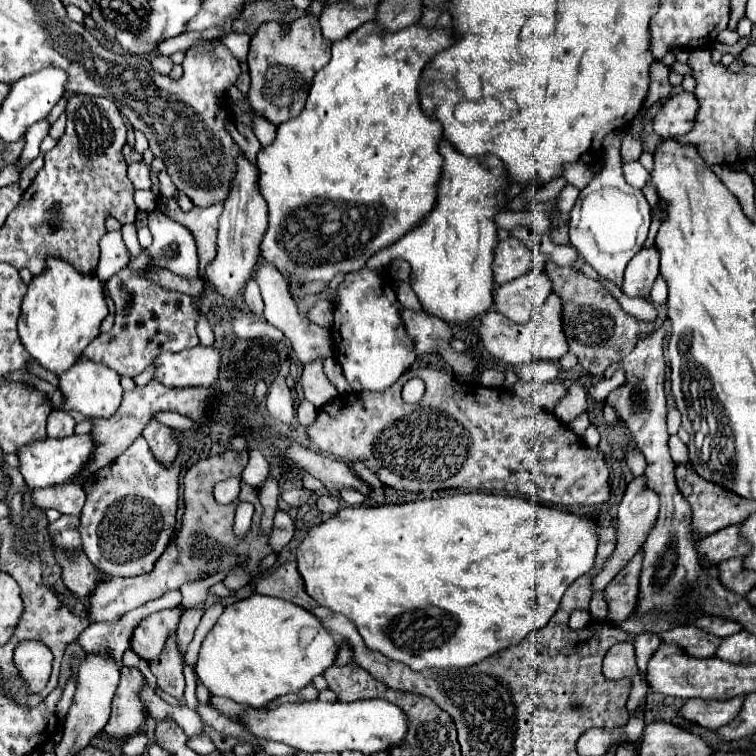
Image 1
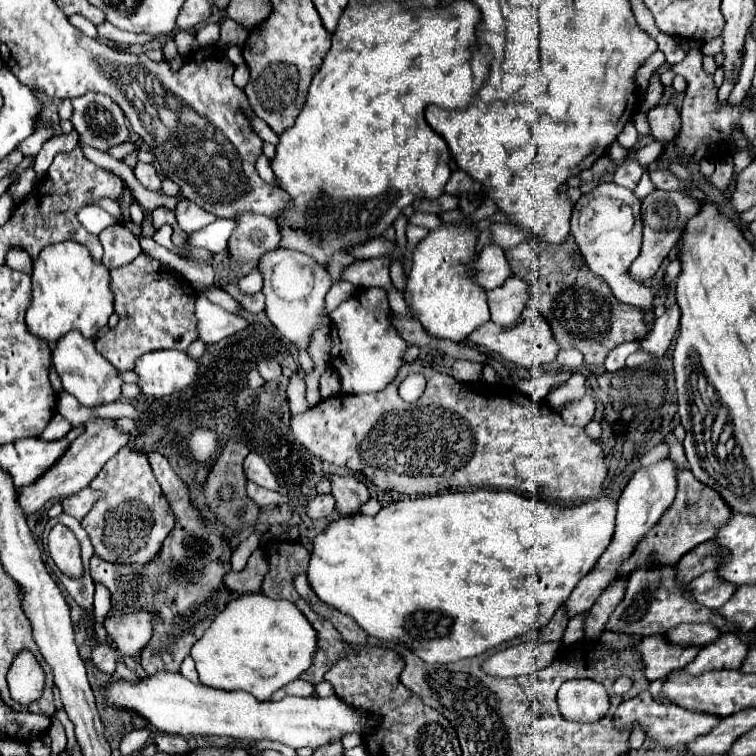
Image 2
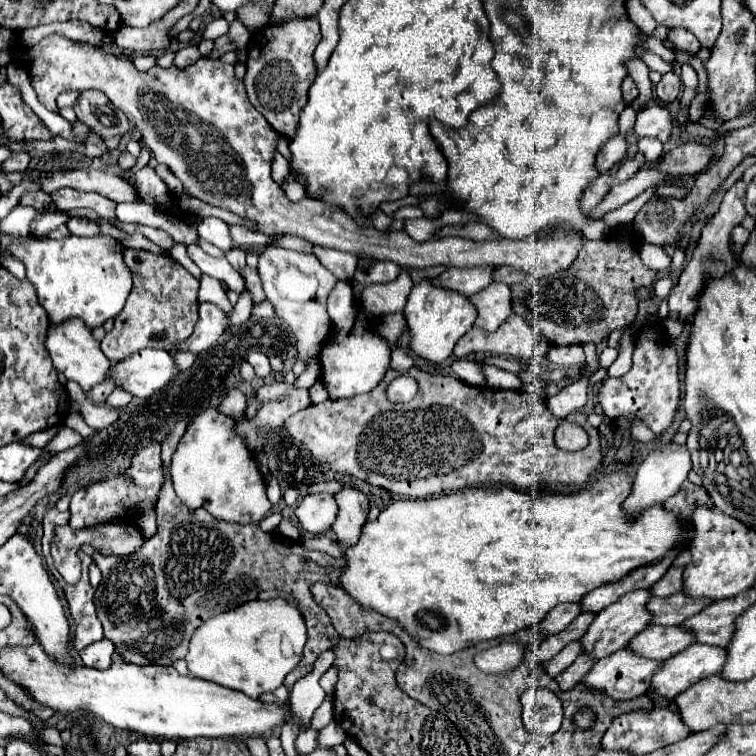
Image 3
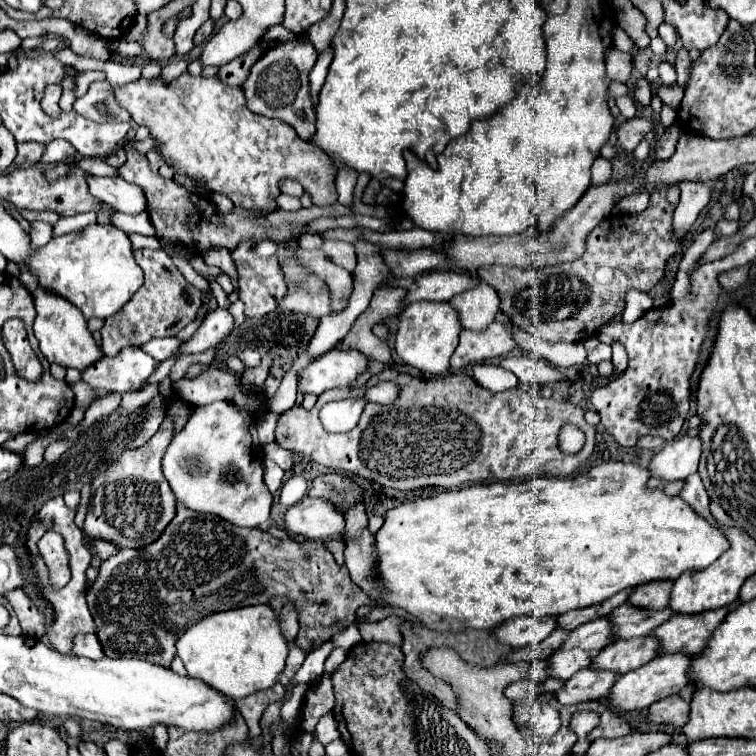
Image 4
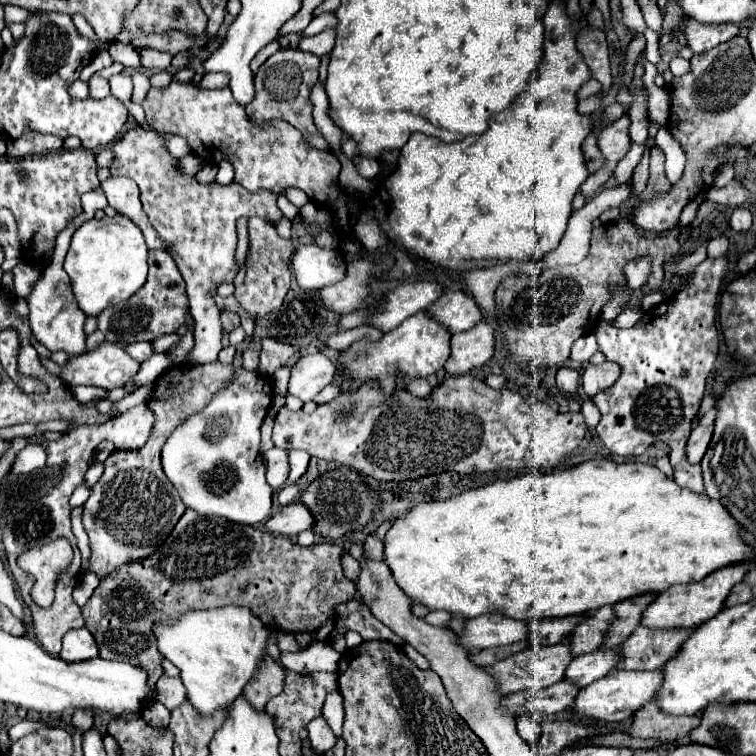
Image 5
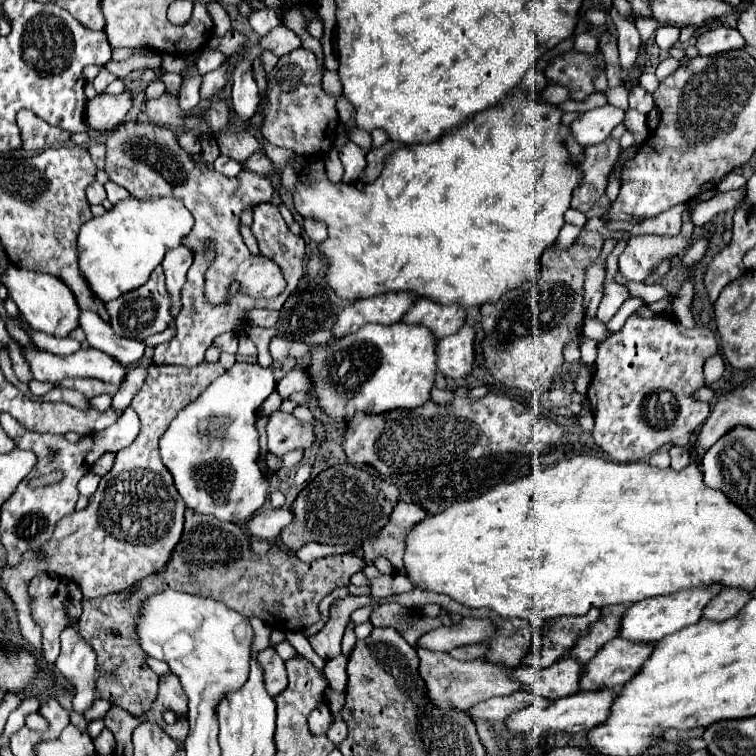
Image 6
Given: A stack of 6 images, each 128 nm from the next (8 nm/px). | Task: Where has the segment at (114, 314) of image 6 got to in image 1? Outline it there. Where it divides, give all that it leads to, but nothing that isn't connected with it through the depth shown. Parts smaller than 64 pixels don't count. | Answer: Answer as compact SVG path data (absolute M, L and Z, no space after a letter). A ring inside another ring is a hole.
M124 268L118 274L114 274L108 282L106 282L106 290L110 294L110 298L114 300L116 306L116 322L114 328L106 334L96 336L84 350L84 356L94 360L94 362L102 362L108 364L110 368L114 368L120 376L138 376L144 368L150 366L150 362L162 354L162 352L180 352L186 348L194 348L198 346L198 334L196 334L196 322L200 318L200 308L194 304L194 298L188 294L180 294L176 290L166 290L156 282L150 282L148 278L142 278L144 274L140 270L134 268Z

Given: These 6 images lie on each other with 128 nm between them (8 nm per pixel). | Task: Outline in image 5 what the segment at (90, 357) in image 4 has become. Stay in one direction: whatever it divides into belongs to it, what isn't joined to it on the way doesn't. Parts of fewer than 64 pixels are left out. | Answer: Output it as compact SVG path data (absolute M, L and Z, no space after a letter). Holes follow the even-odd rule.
M100 187L95 188L81 196L83 212L75 217L73 221L56 238L56 246L52 255L52 261L48 268L40 274L36 284L32 286L32 292L26 296L28 308L30 308L30 328L32 334L50 350L68 350L68 356L78 356L86 352L86 334L84 334L84 312L80 312L80 306L76 304L76 296L72 296L72 286L68 284L68 274L64 272L63 262L68 252L69 245L76 228L84 222L94 218L97 210L104 210L108 201Z

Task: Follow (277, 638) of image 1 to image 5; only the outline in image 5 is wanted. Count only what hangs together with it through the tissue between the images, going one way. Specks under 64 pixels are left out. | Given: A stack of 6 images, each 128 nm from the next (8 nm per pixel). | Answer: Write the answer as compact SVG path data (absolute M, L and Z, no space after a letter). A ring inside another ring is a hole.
M224 606L224 608L210 608L210 610L188 610L180 614L170 624L154 624L154 636L160 654L170 660L178 670L182 684L188 690L188 702L200 714L212 714L218 708L230 706L244 690L246 682L252 678L258 662L266 654L266 640L270 628L266 628L248 608L240 606Z

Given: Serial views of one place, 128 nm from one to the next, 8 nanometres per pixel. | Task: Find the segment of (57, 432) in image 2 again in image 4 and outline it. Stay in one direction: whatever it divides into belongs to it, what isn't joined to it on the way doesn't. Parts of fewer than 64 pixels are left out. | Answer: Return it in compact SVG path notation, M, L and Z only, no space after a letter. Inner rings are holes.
M18 434L18 436L14 436L12 440L8 440L8 442L4 442L2 444L2 448L8 448L10 452L16 452L16 454L20 454L32 440L36 440L36 436L34 434Z

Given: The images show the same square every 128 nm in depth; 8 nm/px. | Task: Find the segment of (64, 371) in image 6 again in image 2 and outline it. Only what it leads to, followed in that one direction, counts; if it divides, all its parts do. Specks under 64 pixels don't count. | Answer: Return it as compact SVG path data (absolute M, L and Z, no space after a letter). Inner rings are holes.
M148 352L148 356L140 356L136 360L134 374L138 376L138 388L146 396L168 396L192 384L198 374L198 362L192 360L186 352Z

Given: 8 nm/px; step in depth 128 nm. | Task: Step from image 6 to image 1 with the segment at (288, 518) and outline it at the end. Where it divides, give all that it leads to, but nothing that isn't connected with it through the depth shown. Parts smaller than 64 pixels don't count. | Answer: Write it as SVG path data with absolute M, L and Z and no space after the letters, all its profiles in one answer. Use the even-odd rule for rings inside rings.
M322 494L318 500L316 500L316 506L320 512L326 512L326 514L334 514L340 506L340 500L334 498L334 496L328 496L328 494Z

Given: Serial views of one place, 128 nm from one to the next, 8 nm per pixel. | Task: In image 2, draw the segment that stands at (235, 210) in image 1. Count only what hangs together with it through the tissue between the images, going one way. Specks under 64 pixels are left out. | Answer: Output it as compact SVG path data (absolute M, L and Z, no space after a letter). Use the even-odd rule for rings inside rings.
M244 214L238 220L238 228L230 240L230 260L232 262L256 262L270 250L280 246L280 228L268 216Z

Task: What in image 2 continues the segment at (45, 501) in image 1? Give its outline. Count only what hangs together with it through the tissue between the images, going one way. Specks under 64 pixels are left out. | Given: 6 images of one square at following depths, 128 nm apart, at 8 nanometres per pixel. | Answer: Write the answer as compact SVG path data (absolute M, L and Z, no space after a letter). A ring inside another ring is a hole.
M82 488L78 494L64 498L62 506L64 506L66 514L74 516L76 520L82 520L92 510L92 504L96 504L98 498L100 498L100 492L96 492L92 488Z

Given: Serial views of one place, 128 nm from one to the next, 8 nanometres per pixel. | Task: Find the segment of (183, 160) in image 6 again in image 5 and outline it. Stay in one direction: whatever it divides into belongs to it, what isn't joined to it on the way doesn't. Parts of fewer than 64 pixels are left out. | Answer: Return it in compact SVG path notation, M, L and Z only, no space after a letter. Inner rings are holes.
M136 126L126 130L112 146L114 160L110 166L112 176L128 176L140 188L140 200L150 224L156 228L172 248L174 262L186 280L186 292L190 312L196 322L196 346L190 354L190 364L208 364L218 358L222 350L222 324L220 308L214 302L216 286L232 282L238 274L236 264L236 220L240 216L266 216L272 222L282 218L276 206L274 192L248 192L244 186L230 182L222 186L218 182L200 184L196 176L186 176L178 170L178 158L174 158L164 138L148 128Z

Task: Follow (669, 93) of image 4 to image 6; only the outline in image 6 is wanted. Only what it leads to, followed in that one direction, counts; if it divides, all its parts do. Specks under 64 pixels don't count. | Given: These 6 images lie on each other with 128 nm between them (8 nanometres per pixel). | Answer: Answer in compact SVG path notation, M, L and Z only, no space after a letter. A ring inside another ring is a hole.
M720 26L714 30L704 30L696 42L696 48L704 56L728 52L728 50L740 50L740 48L744 48L744 38L740 36L740 32L736 28Z

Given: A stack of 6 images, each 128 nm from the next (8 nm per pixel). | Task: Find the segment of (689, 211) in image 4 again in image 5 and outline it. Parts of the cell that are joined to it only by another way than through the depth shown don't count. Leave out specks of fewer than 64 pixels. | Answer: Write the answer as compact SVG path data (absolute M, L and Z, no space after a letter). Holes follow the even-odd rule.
M668 127L658 130L655 144L665 154L665 173L669 181L674 184L682 177L686 163L686 156L680 148L680 144L670 134Z

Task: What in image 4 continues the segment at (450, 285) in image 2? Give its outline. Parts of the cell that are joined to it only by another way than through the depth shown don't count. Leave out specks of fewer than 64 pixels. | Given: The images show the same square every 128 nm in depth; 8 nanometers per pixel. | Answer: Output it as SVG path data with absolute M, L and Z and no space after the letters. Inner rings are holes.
M414 302L400 314L400 326L396 334L396 352L398 358L418 368L420 372L430 374L444 374L450 368L450 356L458 344L460 334L460 322L456 316L456 310L448 302Z

